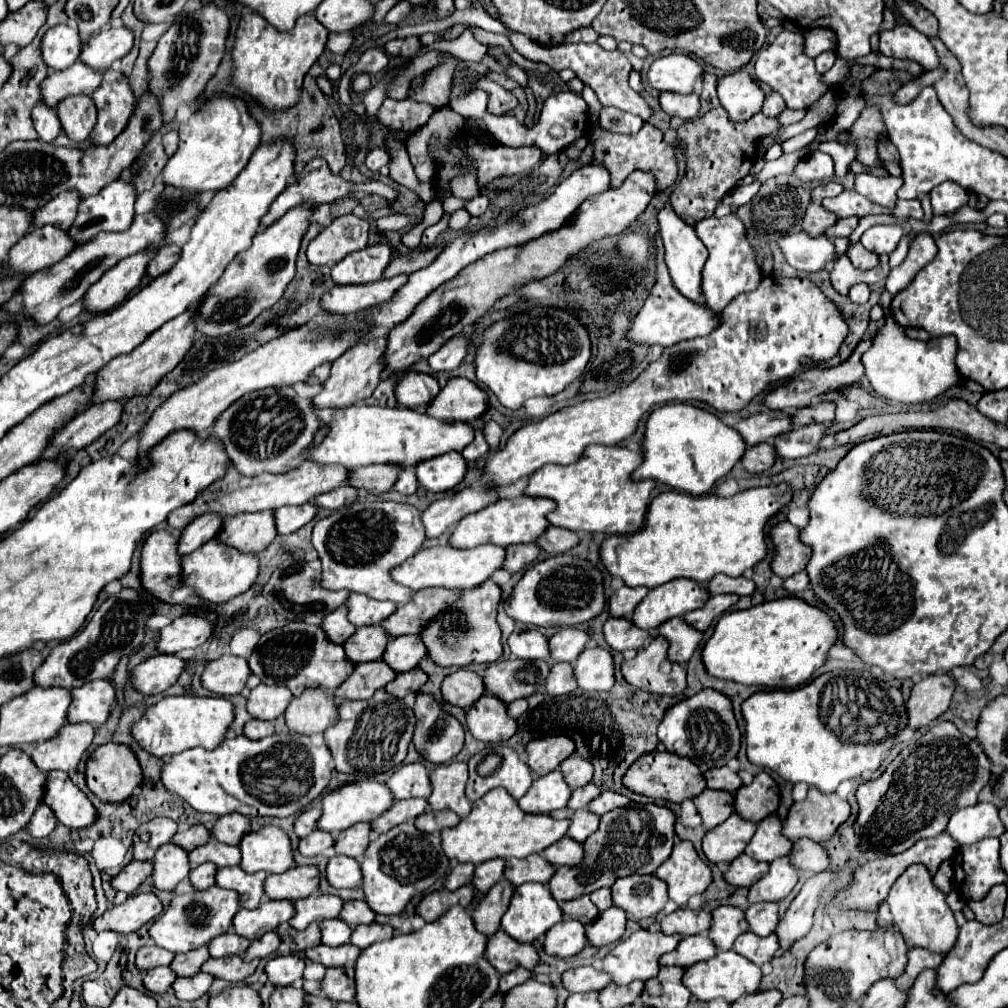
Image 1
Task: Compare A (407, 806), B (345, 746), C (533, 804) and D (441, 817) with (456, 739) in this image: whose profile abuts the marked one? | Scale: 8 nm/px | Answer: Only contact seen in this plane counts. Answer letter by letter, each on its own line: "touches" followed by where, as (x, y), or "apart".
A: apart
B: touches (415, 724)
C: apart
D: apart

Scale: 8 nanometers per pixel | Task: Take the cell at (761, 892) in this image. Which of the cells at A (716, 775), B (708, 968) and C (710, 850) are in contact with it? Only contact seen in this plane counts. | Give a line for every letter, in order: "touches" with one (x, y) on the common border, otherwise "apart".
A: apart
B: apart
C: apart

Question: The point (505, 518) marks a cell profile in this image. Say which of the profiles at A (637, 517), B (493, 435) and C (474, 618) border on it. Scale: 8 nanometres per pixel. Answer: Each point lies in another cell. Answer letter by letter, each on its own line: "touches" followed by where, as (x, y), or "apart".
A: touches (548, 499)
B: apart
C: apart

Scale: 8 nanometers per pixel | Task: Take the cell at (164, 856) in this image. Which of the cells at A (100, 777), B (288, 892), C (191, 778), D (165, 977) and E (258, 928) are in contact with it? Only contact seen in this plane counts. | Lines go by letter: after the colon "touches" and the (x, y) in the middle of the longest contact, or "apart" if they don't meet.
A: apart
B: apart
C: apart
D: apart
E: apart

